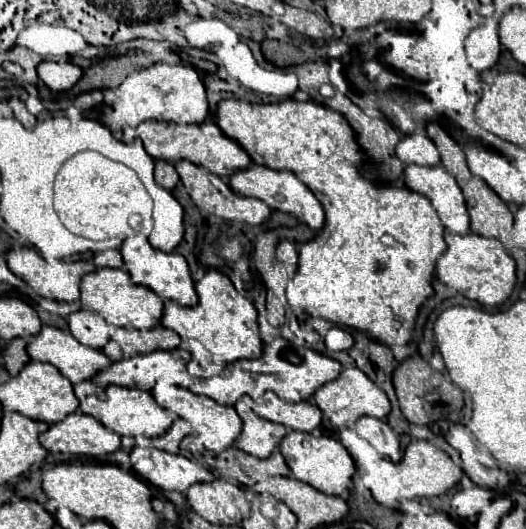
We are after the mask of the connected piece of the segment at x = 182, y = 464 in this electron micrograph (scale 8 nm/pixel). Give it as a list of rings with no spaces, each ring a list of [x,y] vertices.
[[[146,449],[152,461],[152,471],[144,475],[152,485],[166,491],[186,491],[190,485],[200,481],[210,481],[214,475],[204,465],[190,461],[184,455],[174,455],[162,449]]]

